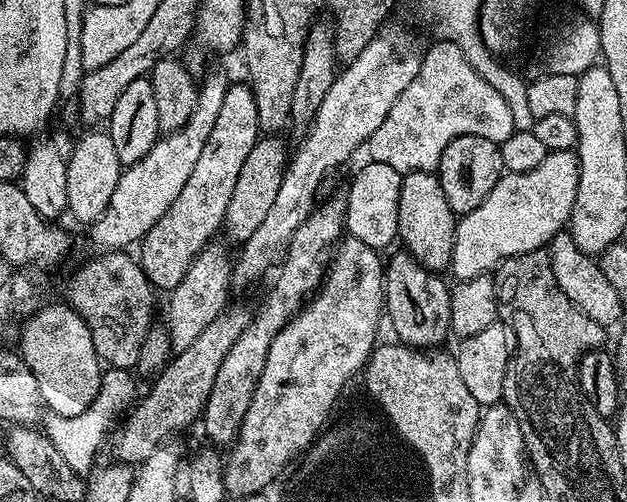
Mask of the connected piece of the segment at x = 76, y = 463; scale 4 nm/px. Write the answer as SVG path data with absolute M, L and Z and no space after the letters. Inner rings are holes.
M106 367L102 372L100 389L96 393L96 397L92 397L92 405L88 405L88 409L84 409L84 413L78 413L76 417L60 417L55 411L47 410L45 412L44 433L50 438L52 445L56 445L60 457L64 457L64 461L68 461L72 473L86 477L95 470L94 458L97 457L98 450L102 447L106 433L108 435L111 432L123 412L135 402L133 378L135 379L135 376L127 368Z

